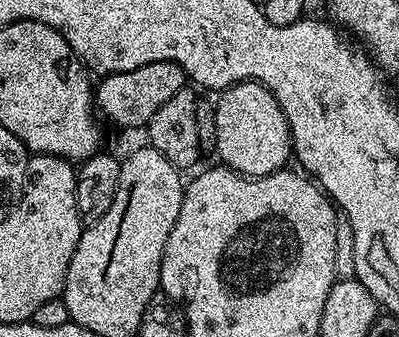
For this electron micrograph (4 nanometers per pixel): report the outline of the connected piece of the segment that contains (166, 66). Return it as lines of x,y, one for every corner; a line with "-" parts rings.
158,61
145,63
145,67
137,67
133,71
124,73
108,73
103,81
94,86
93,104
100,114
103,113
115,125
123,129
142,130
148,121
153,119
157,107
161,103
173,99
177,91
185,87
185,74
177,63
172,61

